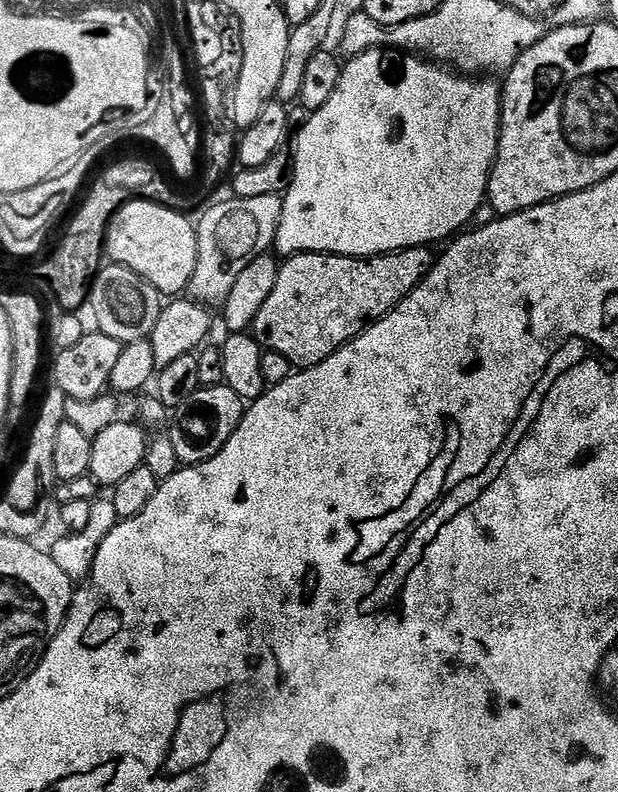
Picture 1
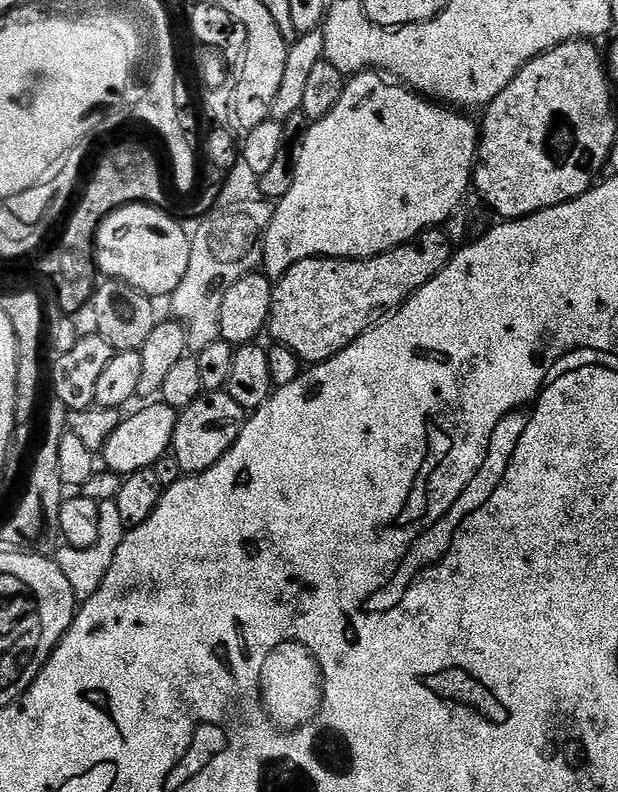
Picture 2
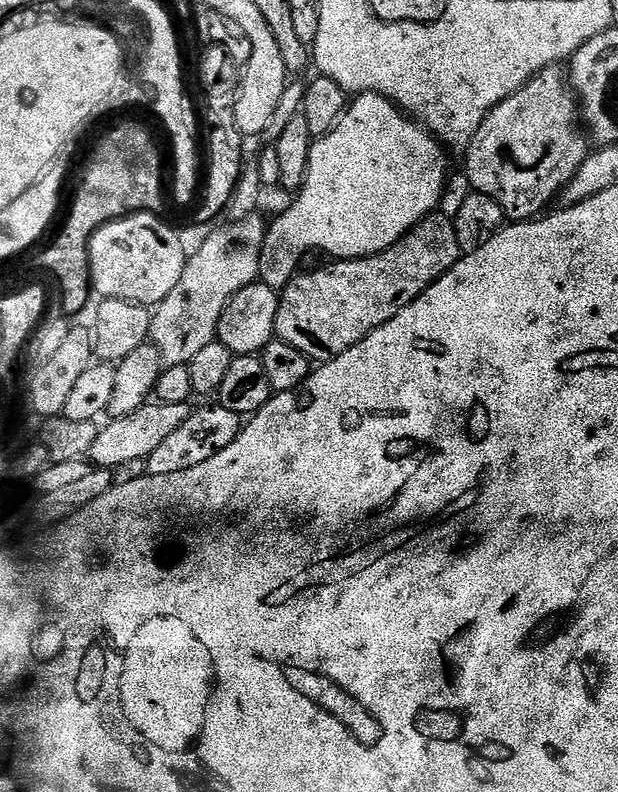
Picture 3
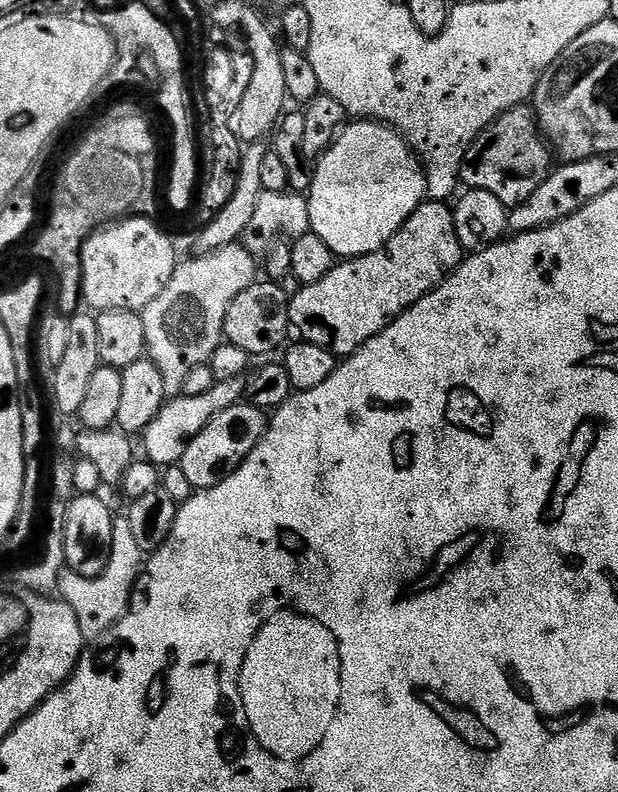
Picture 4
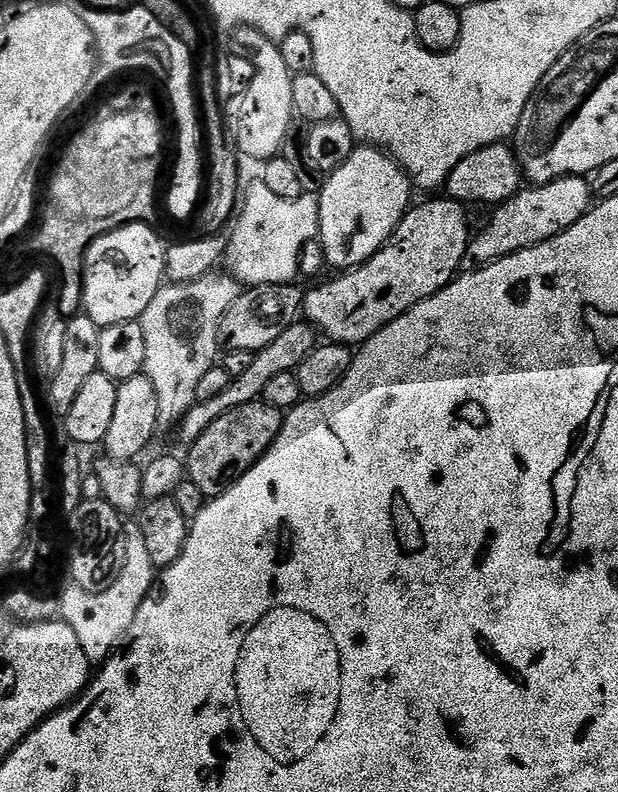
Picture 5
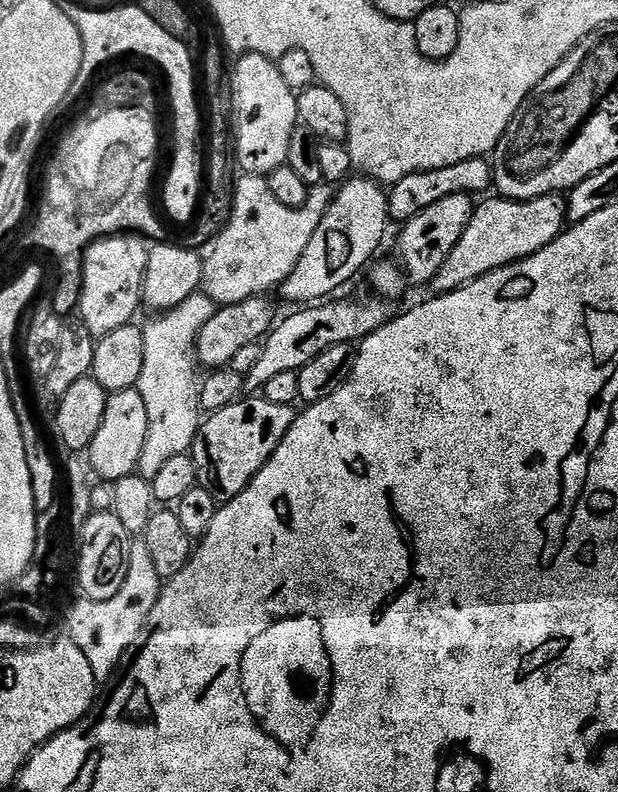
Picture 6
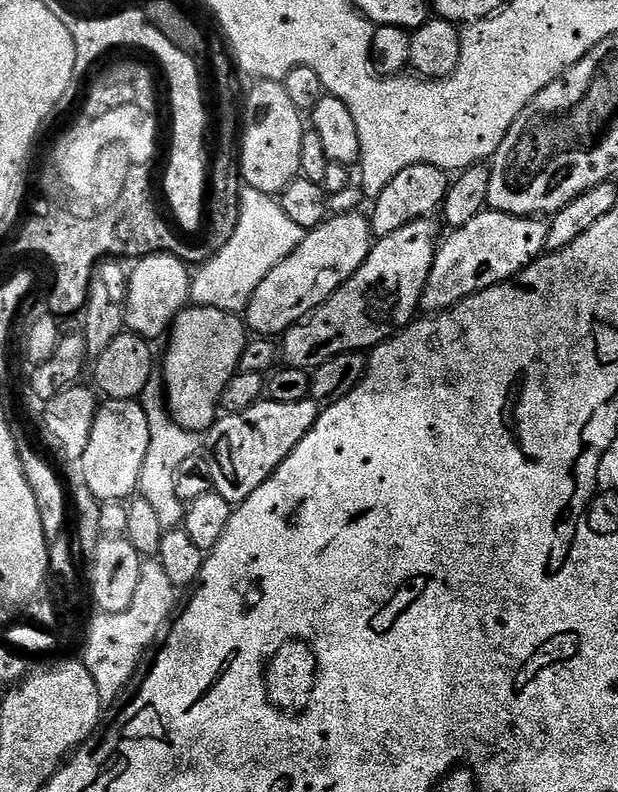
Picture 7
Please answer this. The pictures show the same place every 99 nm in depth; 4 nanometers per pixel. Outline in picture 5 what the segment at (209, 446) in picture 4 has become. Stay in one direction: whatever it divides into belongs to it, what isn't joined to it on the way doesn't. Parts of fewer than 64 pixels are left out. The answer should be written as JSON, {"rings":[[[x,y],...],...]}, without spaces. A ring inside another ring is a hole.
{"rings":[[[263,402],[238,406],[238,410],[230,410],[222,414],[222,418],[218,418],[218,422],[214,422],[214,426],[210,426],[210,430],[206,430],[206,434],[202,434],[202,438],[198,438],[198,442],[194,442],[187,449],[187,479],[192,480],[194,486],[198,486],[198,490],[202,490],[205,498],[221,496],[231,484],[242,478],[242,474],[246,474],[246,470],[253,468],[263,458],[266,450],[270,450],[270,446],[276,441],[280,431],[284,429],[284,417],[285,413]]]}

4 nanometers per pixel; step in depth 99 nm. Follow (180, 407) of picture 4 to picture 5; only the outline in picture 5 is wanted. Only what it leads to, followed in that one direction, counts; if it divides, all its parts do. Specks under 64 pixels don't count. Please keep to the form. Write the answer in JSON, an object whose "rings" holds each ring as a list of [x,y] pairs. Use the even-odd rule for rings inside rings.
{"rings":[[[293,322],[289,328],[282,330],[282,334],[278,334],[278,338],[274,338],[274,342],[270,342],[253,355],[250,367],[242,375],[229,379],[222,394],[218,394],[215,398],[197,400],[192,409],[180,419],[179,424],[175,425],[174,432],[177,438],[184,443],[184,446],[191,446],[194,442],[198,442],[198,438],[202,438],[202,434],[206,434],[206,430],[210,430],[210,426],[214,426],[214,422],[218,422],[218,418],[222,418],[222,414],[238,410],[238,406],[257,403],[263,397],[267,383],[277,374],[295,372],[317,344],[317,333],[307,323]]]}

